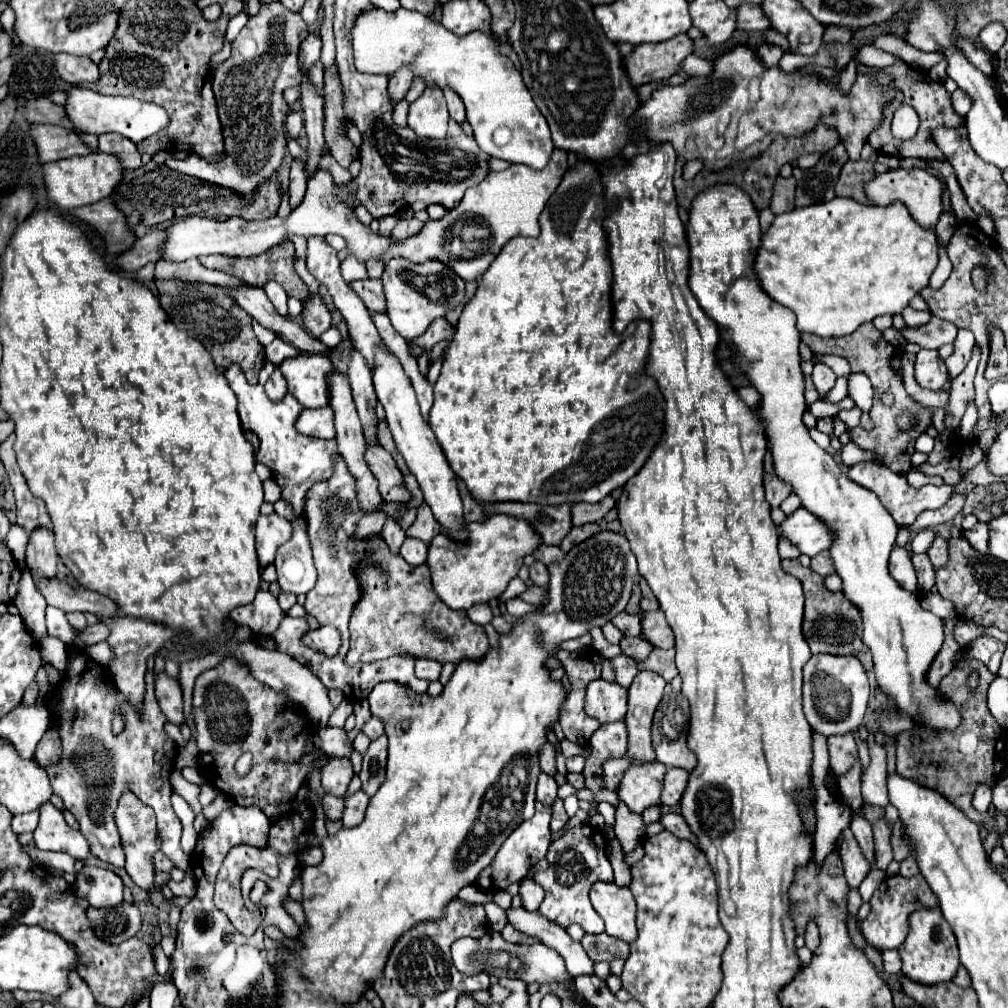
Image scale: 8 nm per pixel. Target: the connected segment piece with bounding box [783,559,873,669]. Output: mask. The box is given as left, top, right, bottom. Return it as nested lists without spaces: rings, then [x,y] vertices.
[[[797,559],[783,561],[783,569],[791,575],[795,575],[805,593],[805,615],[803,615],[803,635],[805,641],[809,643],[809,649],[813,655],[817,653],[831,653],[831,655],[853,655],[861,661],[865,669],[873,669],[871,661],[871,651],[863,643],[863,623],[861,623],[861,613],[859,609],[845,599],[843,593],[833,593],[825,587],[825,579],[817,575],[811,567],[803,567]]]

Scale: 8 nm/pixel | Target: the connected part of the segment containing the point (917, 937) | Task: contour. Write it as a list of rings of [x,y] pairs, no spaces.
[[[921,909],[919,913],[911,915],[909,921],[909,935],[905,943],[897,949],[903,961],[903,975],[911,981],[917,981],[921,985],[937,985],[943,981],[951,981],[959,967],[959,953],[957,953],[957,941],[955,935],[941,915],[939,909]]]

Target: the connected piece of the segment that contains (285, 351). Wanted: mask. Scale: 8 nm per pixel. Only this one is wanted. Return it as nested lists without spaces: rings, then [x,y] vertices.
[[[277,337],[271,345],[267,345],[267,347],[265,347],[265,353],[267,353],[267,359],[269,359],[275,367],[277,367],[277,365],[281,365],[281,361],[283,361],[283,359],[299,355],[299,353],[297,353],[297,349],[295,349],[293,345],[287,345],[287,341],[283,341],[281,337]]]

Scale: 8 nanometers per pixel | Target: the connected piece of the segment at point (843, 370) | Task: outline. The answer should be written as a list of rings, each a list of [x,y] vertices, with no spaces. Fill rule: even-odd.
[[[813,355],[813,361],[821,361],[827,367],[831,367],[837,377],[843,377],[843,375],[851,373],[849,363],[843,357],[837,357],[837,355]]]

